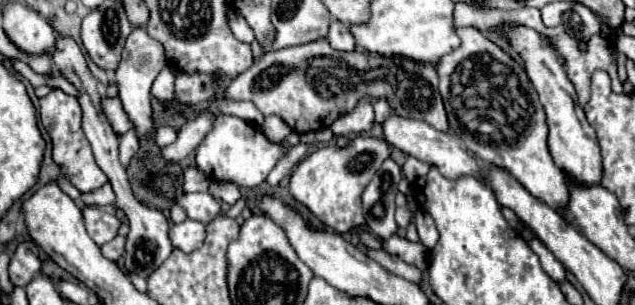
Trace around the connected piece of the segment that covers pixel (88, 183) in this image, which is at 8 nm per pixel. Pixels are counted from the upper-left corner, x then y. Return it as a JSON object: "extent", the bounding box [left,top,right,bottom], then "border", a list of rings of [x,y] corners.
{"extent":[39,89,107,191],"border":[[[51,89],[49,95],[41,97],[39,99],[41,123],[45,127],[45,131],[49,133],[51,137],[51,143],[53,143],[53,161],[59,165],[59,167],[65,167],[67,169],[67,175],[69,175],[69,181],[79,189],[79,191],[93,191],[93,189],[99,189],[105,181],[107,181],[107,175],[99,169],[99,165],[95,163],[95,157],[93,157],[93,151],[91,151],[91,145],[89,141],[85,139],[85,133],[83,133],[83,111],[81,111],[81,105],[75,97],[63,93],[61,89]]]}

